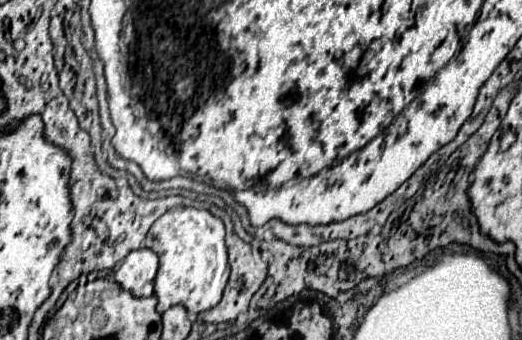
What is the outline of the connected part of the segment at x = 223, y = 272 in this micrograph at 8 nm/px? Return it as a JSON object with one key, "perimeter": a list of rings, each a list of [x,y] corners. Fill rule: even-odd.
{"perimeter":[[[191,206],[171,208],[151,226],[145,238],[145,246],[159,256],[159,272],[155,276],[155,296],[159,298],[159,304],[157,304],[159,314],[163,314],[175,304],[185,306],[191,314],[205,312],[219,304],[223,296],[223,288],[229,279],[229,262],[225,245],[225,228],[217,216],[213,216],[209,210],[199,210]]]}

